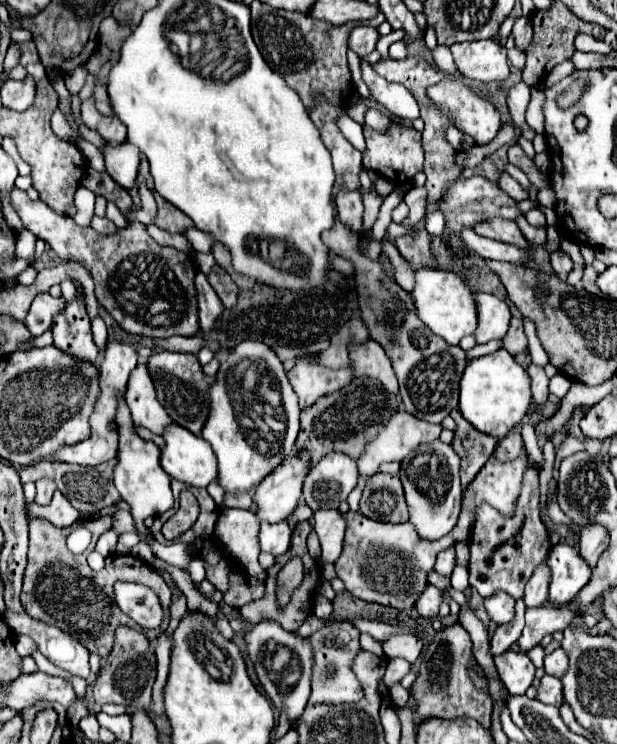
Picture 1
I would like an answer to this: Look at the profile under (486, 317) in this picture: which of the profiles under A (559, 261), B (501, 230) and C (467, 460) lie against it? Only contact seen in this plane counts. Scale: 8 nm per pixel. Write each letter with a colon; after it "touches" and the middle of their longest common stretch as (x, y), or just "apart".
A: apart
B: apart
C: apart

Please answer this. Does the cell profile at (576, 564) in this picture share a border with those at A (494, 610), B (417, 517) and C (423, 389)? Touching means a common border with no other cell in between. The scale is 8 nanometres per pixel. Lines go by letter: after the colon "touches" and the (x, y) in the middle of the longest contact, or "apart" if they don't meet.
A: apart
B: apart
C: apart

